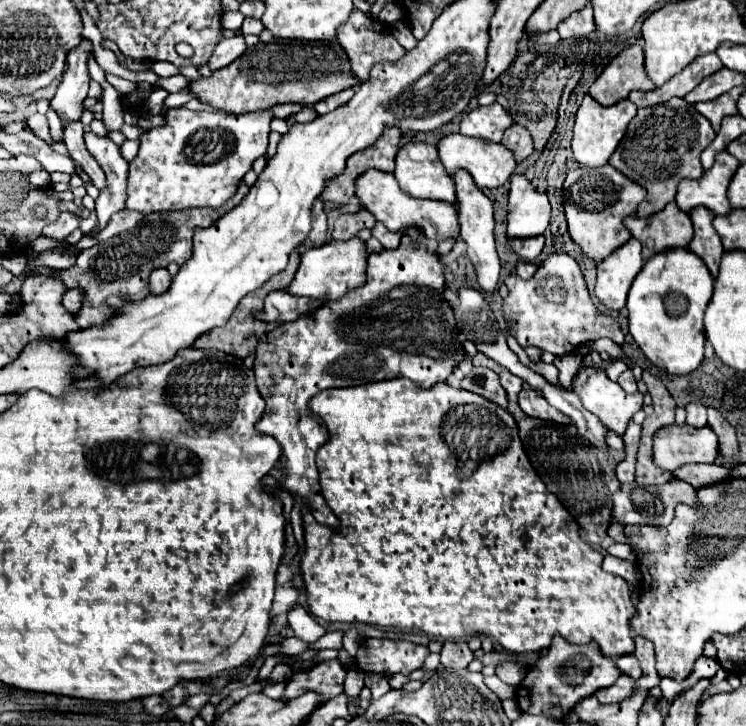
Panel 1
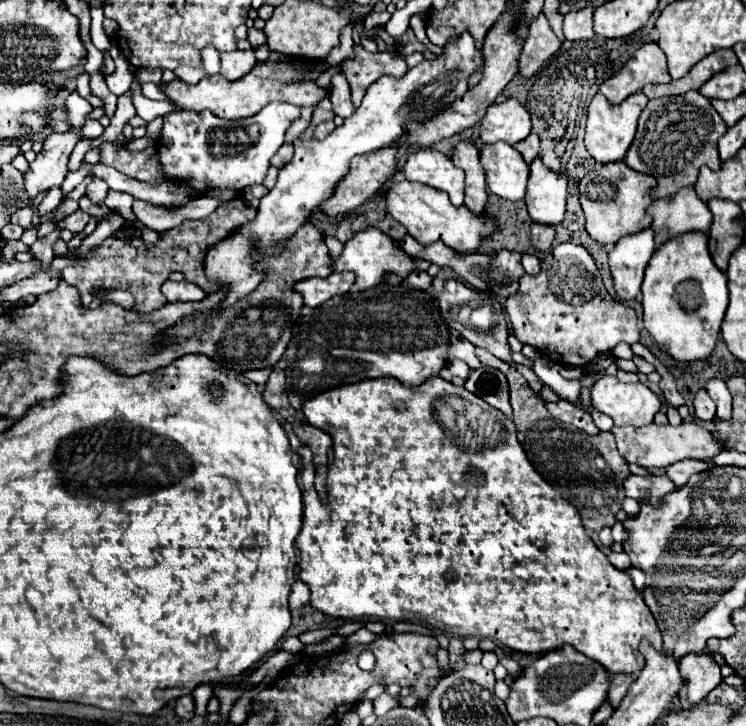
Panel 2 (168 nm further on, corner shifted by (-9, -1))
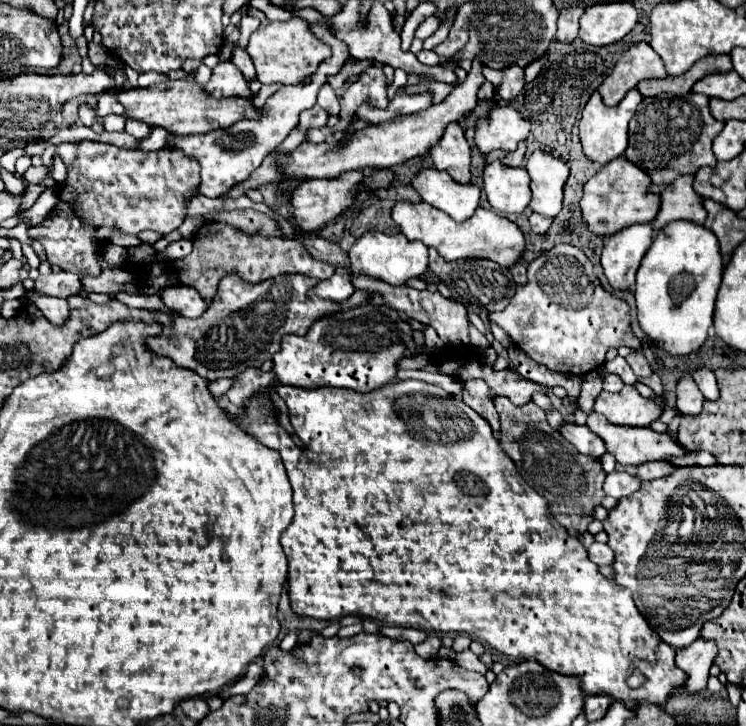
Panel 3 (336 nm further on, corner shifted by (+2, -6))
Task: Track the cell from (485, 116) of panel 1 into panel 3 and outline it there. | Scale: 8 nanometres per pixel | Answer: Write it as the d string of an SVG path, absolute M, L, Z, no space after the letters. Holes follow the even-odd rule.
M511 105L495 107L489 119L479 121L473 141L483 155L497 149L515 151L517 143L527 139L529 129L529 121L523 119Z

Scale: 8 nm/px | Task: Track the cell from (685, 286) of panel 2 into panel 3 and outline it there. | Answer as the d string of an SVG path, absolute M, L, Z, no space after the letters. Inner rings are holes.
M673 221L673 225L665 225L665 229L659 229L637 271L635 299L641 329L671 355L689 355L699 351L699 347L707 339L709 327L713 325L713 307L721 285L721 275L723 261L717 237L713 237L711 229L703 225L693 225L693 221Z

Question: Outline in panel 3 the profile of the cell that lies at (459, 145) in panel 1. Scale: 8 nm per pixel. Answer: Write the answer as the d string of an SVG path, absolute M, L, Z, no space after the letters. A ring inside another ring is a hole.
M493 161L485 167L483 189L495 211L523 213L531 201L529 173L525 167L505 167Z

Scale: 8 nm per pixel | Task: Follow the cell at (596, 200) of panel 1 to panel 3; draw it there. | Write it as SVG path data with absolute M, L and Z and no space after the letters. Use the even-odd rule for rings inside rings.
M617 157L617 161L611 161L609 165L601 167L595 177L591 177L585 183L583 199L581 199L581 211L583 219L589 225L589 229L601 237L607 237L611 233L617 233L633 223L651 223L653 217L659 213L661 197L657 193L649 193L651 177L645 175L637 165L633 165L627 157Z

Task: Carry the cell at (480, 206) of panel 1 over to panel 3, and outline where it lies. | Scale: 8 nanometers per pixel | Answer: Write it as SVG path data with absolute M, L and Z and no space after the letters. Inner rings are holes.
M449 123L443 137L429 149L429 153L439 171L447 171L459 183L469 183L471 149L459 123Z

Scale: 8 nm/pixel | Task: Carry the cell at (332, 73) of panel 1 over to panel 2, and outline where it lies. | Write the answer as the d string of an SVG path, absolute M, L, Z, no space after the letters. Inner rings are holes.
M284 58L284 60L266 60L266 62L256 62L256 66L242 76L240 80L226 80L222 74L214 76L204 76L198 84L186 84L182 80L174 80L170 84L164 84L162 92L174 102L178 108L184 110L210 110L220 118L228 120L238 120L238 118L248 118L260 112L268 102L278 100L278 102L290 102L294 106L316 106L324 96L330 94L330 88L320 88L316 80L308 80L308 72L314 72L322 62L314 60L304 60L304 58Z

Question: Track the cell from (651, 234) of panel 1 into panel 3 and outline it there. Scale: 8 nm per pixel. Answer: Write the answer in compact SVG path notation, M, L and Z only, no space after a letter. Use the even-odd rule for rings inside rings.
M681 175L661 191L661 209L653 221L653 229L659 231L677 219L703 223L705 217L707 211L703 207L703 199L693 189L693 175Z

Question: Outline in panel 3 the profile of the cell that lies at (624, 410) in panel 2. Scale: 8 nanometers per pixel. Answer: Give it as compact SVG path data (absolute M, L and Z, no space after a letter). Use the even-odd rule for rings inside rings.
M625 385L619 393L605 393L595 401L595 411L615 425L649 427L657 421L663 409L649 397L641 397L633 385Z

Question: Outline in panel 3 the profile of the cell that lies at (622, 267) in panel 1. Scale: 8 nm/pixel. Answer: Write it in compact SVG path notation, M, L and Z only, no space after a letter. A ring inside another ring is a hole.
M633 223L607 237L601 253L601 265L613 289L629 289L635 283L635 273L651 241L651 223Z

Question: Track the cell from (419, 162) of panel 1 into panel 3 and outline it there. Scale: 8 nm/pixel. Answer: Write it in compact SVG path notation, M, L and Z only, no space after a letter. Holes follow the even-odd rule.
M423 169L415 179L413 187L421 193L423 201L445 211L457 223L467 221L479 207L481 189L473 183L461 185L451 179L449 173L437 169Z

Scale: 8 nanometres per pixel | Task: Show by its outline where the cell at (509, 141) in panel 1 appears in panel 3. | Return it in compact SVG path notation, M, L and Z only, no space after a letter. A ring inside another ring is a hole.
M521 141L517 151L513 153L487 153L485 163L491 163L491 161L501 161L503 165L509 165L509 167L521 167L525 161L525 143Z

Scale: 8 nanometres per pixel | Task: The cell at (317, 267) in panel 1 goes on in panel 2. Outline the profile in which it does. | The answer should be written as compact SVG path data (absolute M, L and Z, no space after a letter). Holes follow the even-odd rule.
M366 228L358 234L354 234L344 244L342 254L330 262L330 268L332 268L332 272L354 272L356 274L356 282L354 282L356 288L368 290L368 288L374 288L376 284L380 284L380 280L384 280L384 276L390 276L390 274L406 280L406 276L414 270L414 264L412 264L410 256L404 250L400 250L396 240L386 236L378 228Z

